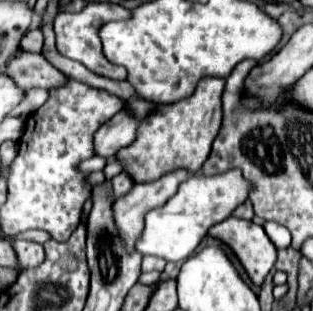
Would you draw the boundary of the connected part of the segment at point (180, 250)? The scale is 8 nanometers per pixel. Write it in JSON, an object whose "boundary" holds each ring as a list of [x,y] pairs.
{"boundary":[[[229,169],[219,175],[191,175],[183,181],[177,193],[163,205],[145,215],[145,231],[137,239],[137,251],[141,255],[155,255],[167,261],[185,261],[207,235],[209,227],[227,219],[233,209],[247,201],[253,185],[243,177],[239,169]]]}

